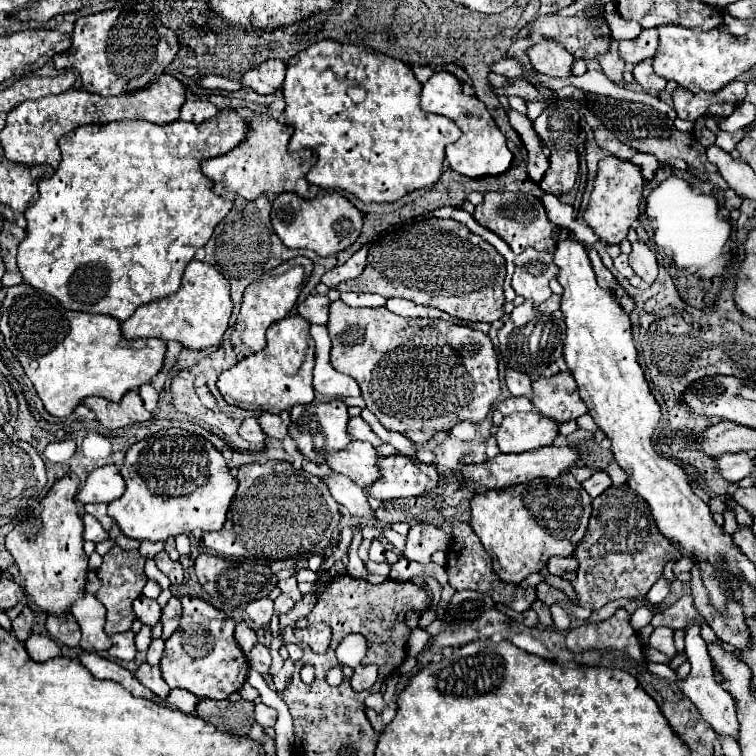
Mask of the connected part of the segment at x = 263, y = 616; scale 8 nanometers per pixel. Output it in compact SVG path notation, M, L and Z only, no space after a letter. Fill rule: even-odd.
M271 598L253 600L251 604L247 604L245 612L247 612L247 616L249 616L255 624L259 624L259 626L269 624L269 620L271 620L271 616L273 616L273 600L271 600Z

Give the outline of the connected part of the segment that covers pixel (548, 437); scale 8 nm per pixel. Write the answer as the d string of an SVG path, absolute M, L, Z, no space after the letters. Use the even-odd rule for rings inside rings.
M539 412L511 414L497 428L495 438L501 452L525 452L541 446L549 446L559 436L559 422L553 422Z

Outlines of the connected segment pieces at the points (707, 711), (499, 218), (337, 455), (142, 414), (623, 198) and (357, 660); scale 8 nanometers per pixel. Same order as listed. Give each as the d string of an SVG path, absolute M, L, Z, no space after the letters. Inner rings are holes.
M689 622L684 628L685 632L685 653L687 653L687 660L690 662L691 671L687 678L677 678L673 674L673 670L670 669L668 664L648 662L647 668L649 672L657 677L667 680L673 680L677 684L677 688L691 700L695 702L695 706L699 708L701 716L715 728L717 734L729 734L729 736L737 736L737 728L739 728L739 722L737 722L737 716L735 716L735 700L733 696L729 696L721 684L715 680L715 670L713 670L713 662L711 662L711 656L707 652L707 645L705 640L701 638L701 626L695 624L695 622Z
M489 192L485 194L483 204L475 208L475 220L489 228L491 232L497 232L507 244L511 244L511 250L515 254L521 254L527 246L535 250L555 252L555 224L547 218L547 210L539 198L533 194L517 194L517 192Z
M351 442L343 452L333 452L327 464L337 472L349 476L355 484L367 488L379 480L379 454L369 442Z
M131 390L123 396L121 402L109 402L105 398L85 398L83 404L97 414L97 420L109 428L121 428L135 422L145 422L151 418L151 412L145 410L139 392Z
M607 156L599 160L599 170L595 178L595 188L589 198L589 206L583 214L585 222L593 228L593 232L603 240L605 244L619 244L625 240L629 226L639 218L639 206L641 206L641 192L643 192L643 176L641 166L621 160L615 156Z
M349 634L337 646L337 658L345 666L359 666L367 654L367 638L363 634Z

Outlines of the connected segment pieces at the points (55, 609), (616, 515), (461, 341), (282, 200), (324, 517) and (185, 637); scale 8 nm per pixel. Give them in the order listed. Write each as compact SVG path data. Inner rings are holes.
M67 474L57 480L33 514L19 522L5 538L5 546L19 566L25 594L47 616L65 616L73 602L85 596L87 586L87 554L83 552L83 522L77 514L75 494L79 478Z
M627 484L621 486L609 486L601 496L593 500L593 512L589 518L589 528L585 532L585 538L575 548L575 558L579 560L579 570L573 574L565 574L563 578L571 582L571 586L577 592L579 606L589 608L591 612L597 612L607 602L619 600L619 598L645 598L649 588L659 580L663 566L671 558L681 558L681 552L671 540L667 540L651 520L651 508L647 508L647 502L627 488Z
M337 300L331 302L327 328L333 340L333 368L357 380L367 408L377 416L383 426L387 426L387 430L401 432L417 444L429 440L431 428L435 430L435 422L437 432L447 432L463 420L483 422L491 412L493 402L501 394L497 378L497 352L493 348L493 342L487 334L469 326L427 318L403 318L389 312L385 306L351 308Z
M283 192L271 202L271 224L287 248L309 248L319 256L329 256L351 246L361 234L363 214L339 192L325 192L311 200Z
M269 460L263 464L245 464L237 472L239 490L229 506L227 522L219 532L205 532L203 540L219 540L219 552L233 552L231 544L237 538L239 558L281 562L307 560L311 554L325 554L331 544L331 534L339 524L339 504L329 494L321 478L295 470L289 462ZM285 514L287 518L261 516ZM265 518L265 520L261 520Z
M181 598L181 604L183 616L179 632L175 632L165 642L165 654L161 658L165 682L169 688L185 688L199 698L229 698L229 694L237 692L243 686L249 672L245 654L233 636L233 618L199 598Z

